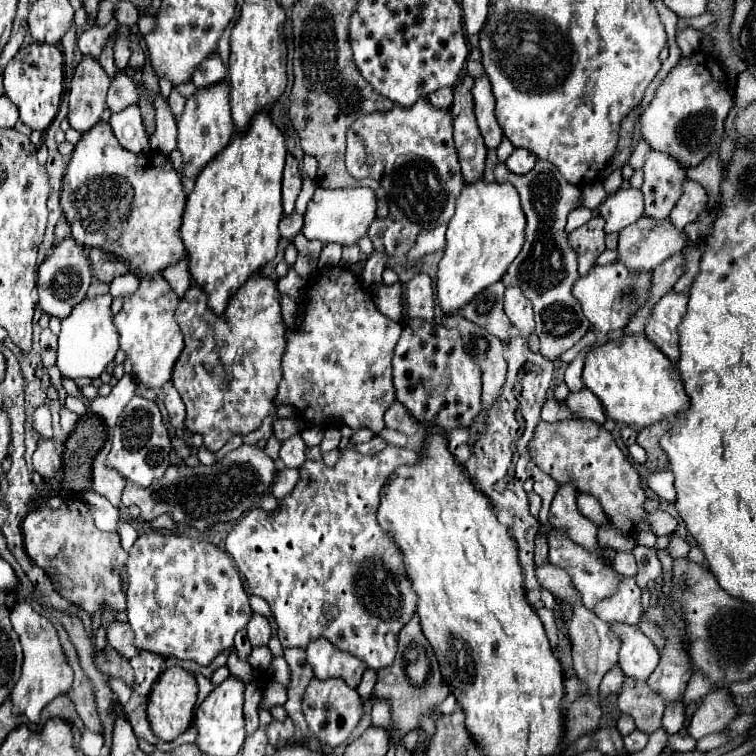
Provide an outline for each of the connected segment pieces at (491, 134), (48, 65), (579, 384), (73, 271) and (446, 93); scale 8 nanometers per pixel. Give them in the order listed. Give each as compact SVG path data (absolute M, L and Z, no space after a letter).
M487 77L475 79L473 99L475 99L477 125L479 125L479 131L485 139L485 145L489 149L497 149L503 139L503 133L501 133L501 127L495 117L495 97L491 93L491 85L489 85Z
M31 43L23 47L3 71L5 95L17 105L21 121L31 131L45 131L55 119L63 95L63 57L57 45Z
M585 351L583 353L579 353L577 355L577 359L567 367L567 371L565 371L565 383L567 383L567 387L571 389L571 391L581 391L583 389L583 379L581 379L581 375L583 375L583 361L585 361Z
M75 239L61 241L51 255L43 261L39 267L39 279L37 279L37 291L39 291L39 307L51 315L51 317L67 317L71 309L85 299L87 287L91 283L91 265L87 259L87 249L75 243Z
M439 89L435 93L429 95L429 103L435 105L435 109L449 109L453 103L453 95L451 89Z

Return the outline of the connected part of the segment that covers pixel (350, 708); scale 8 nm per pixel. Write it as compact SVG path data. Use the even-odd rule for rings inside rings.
M313 679L303 693L303 715L309 731L313 731L313 735L319 737L319 741L331 745L333 749L349 739L349 735L361 721L363 713L365 713L363 699L359 697L357 689L349 687L343 679L325 679L325 681Z

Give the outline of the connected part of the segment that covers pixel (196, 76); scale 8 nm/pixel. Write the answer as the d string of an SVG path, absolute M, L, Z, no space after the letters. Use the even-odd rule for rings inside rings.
M211 53L211 57L207 57L207 61L203 61L203 65L199 65L199 69L195 69L195 73L191 75L191 81L195 83L197 89L201 87L209 87L213 83L223 81L227 75L223 61L217 53Z

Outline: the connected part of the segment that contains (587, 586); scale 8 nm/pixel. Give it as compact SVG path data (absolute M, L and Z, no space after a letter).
M551 531L549 533L549 563L567 571L569 577L573 579L573 585L577 587L579 595L581 595L581 601L587 609L593 609L593 605L599 601L599 599L605 599L609 595L615 593L615 587L617 587L617 573L613 571L611 565L605 565L597 559L597 555L589 553L587 549L571 543L569 539L561 537L559 533Z

